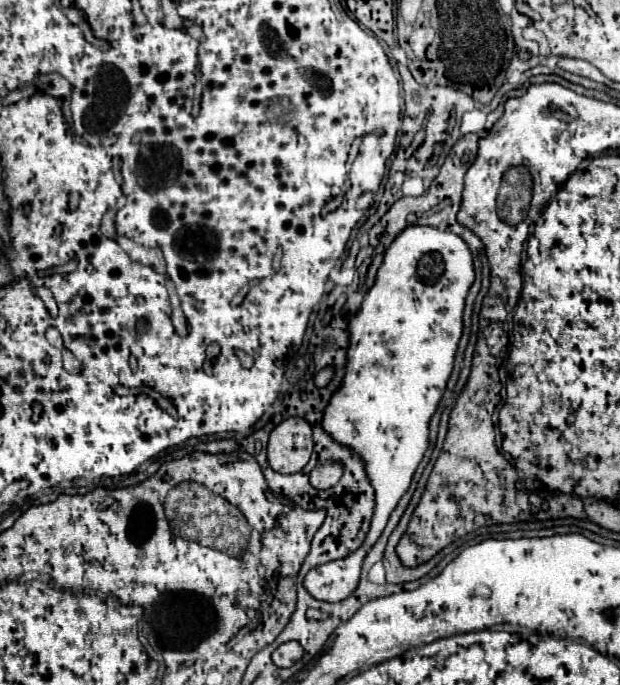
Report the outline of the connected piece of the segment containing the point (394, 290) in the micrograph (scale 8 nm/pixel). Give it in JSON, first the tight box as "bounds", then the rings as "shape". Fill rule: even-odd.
{"bounds":[303,226,475,602],"shape":[[[409,226],[405,228],[393,244],[385,252],[385,260],[377,272],[377,280],[373,288],[367,292],[361,310],[351,318],[351,346],[347,352],[347,372],[341,388],[333,394],[325,416],[323,428],[329,432],[339,444],[353,448],[365,460],[365,472],[375,488],[375,516],[371,520],[371,528],[367,532],[365,544],[357,548],[357,552],[311,568],[303,580],[307,592],[325,602],[341,602],[345,600],[359,582],[361,562],[369,548],[381,536],[393,508],[399,498],[407,492],[413,472],[417,470],[427,446],[429,446],[429,420],[437,410],[441,394],[447,386],[449,374],[453,370],[453,358],[457,352],[457,342],[463,334],[463,308],[469,286],[475,280],[473,260],[467,244],[453,232],[443,232],[431,226]],[[425,256],[427,268],[427,284],[417,280],[417,264],[421,266],[421,258]]]}

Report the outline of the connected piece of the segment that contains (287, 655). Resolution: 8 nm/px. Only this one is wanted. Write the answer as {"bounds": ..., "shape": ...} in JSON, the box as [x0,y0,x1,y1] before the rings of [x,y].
{"bounds":[273,640,303,668],"shape":[[[291,640],[291,642],[281,644],[281,646],[273,652],[273,662],[275,662],[279,668],[287,668],[287,666],[293,666],[297,660],[301,660],[301,656],[303,656],[301,644],[297,644],[295,640]]]}

